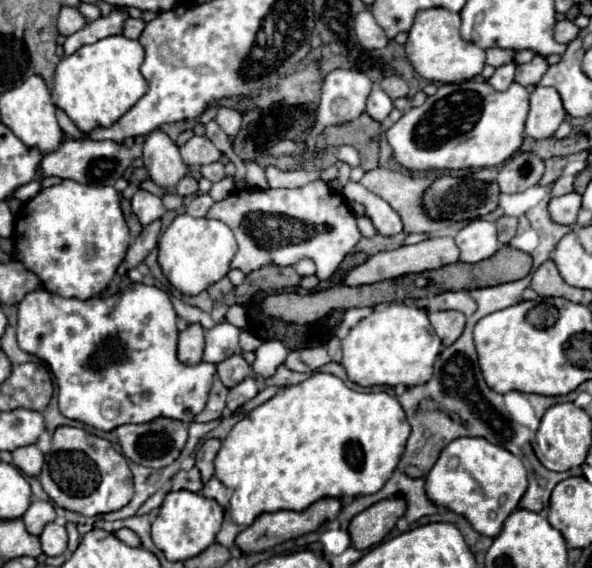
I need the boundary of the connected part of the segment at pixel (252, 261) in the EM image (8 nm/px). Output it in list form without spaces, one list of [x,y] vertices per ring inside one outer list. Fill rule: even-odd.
[[[313,181],[299,189],[269,189],[265,193],[257,189],[233,191],[215,203],[207,217],[223,221],[233,231],[239,251],[231,267],[243,273],[265,265],[295,265],[301,259],[311,259],[317,265],[317,277],[323,281],[337,271],[345,255],[349,255],[361,239],[357,217],[343,197],[333,193],[323,181]]]

